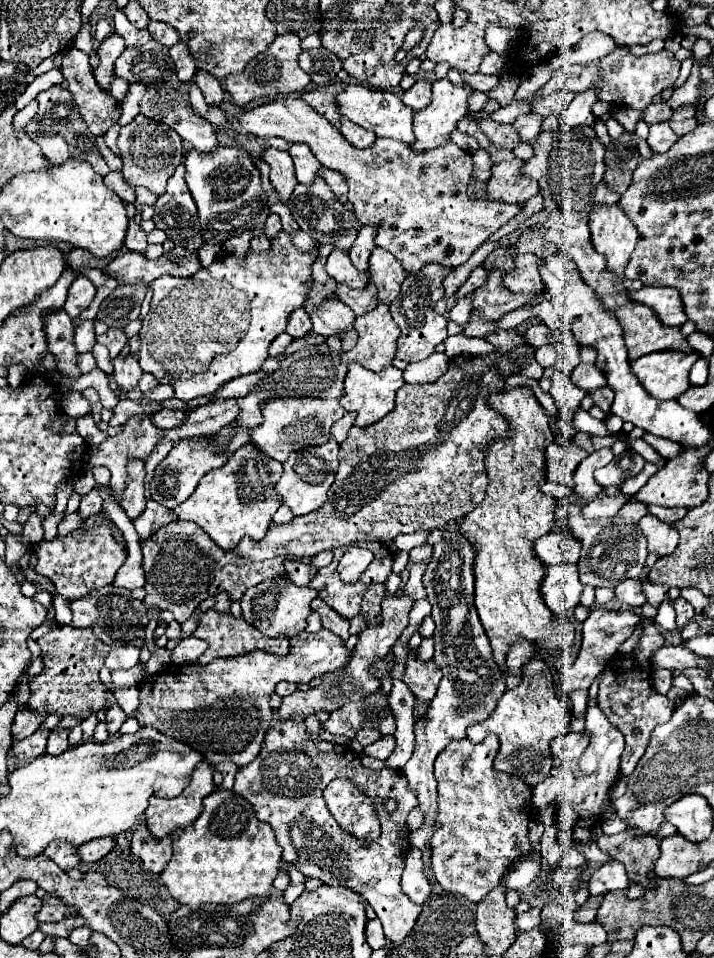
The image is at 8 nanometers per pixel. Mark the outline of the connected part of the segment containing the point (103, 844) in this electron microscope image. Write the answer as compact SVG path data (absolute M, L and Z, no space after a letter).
M101 837L101 839L93 839L93 841L85 843L85 845L79 845L77 855L79 855L81 861L93 863L93 861L99 861L101 857L105 857L113 847L115 847L113 837Z

